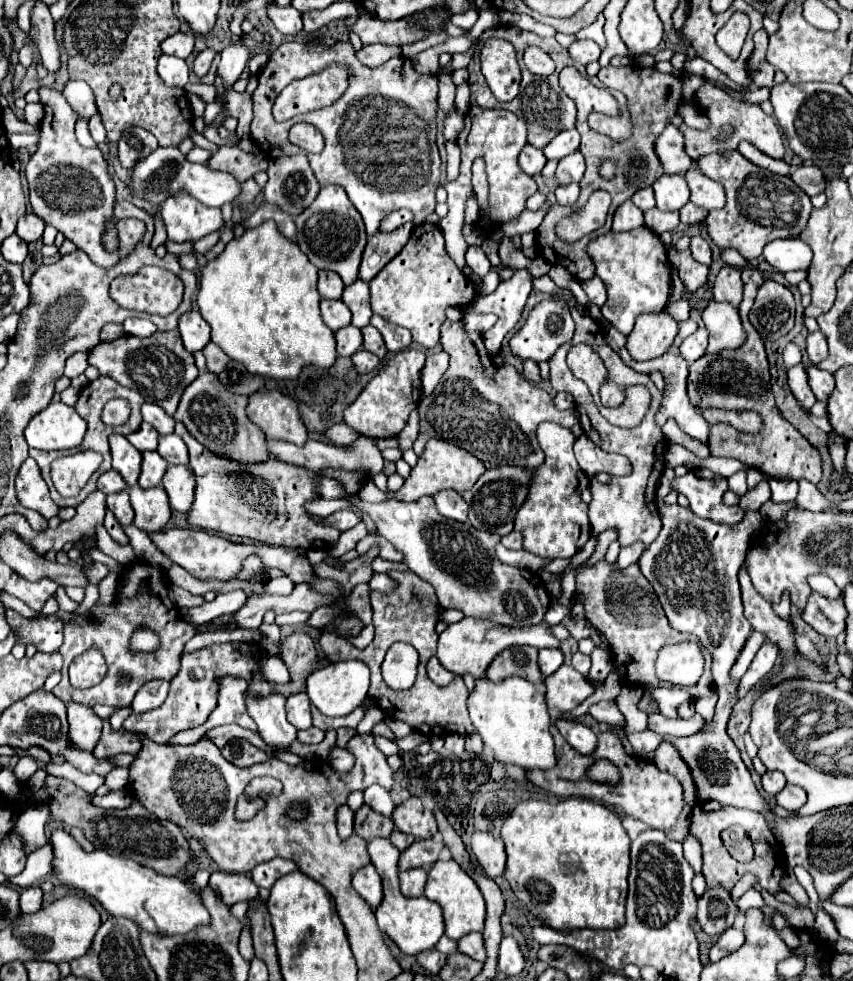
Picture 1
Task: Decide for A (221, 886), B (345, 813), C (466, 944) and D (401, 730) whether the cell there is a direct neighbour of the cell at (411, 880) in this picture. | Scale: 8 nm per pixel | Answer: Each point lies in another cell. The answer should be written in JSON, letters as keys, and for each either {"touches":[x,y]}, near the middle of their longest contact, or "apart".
{"A":"apart","B":"apart","C":"apart","D":"apart"}

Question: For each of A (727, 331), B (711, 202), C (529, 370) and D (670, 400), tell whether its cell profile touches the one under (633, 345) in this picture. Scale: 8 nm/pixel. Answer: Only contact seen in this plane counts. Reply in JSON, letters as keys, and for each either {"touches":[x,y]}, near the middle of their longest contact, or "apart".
{"A":"apart","B":"apart","C":"apart","D":{"touches":[637,359]}}

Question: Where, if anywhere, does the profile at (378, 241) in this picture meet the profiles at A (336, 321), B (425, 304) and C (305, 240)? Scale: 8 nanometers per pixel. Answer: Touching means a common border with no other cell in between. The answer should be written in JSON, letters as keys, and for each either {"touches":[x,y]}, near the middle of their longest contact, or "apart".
{"A":"apart","B":{"touches":[394,257]},"C":{"touches":[361,256]}}

